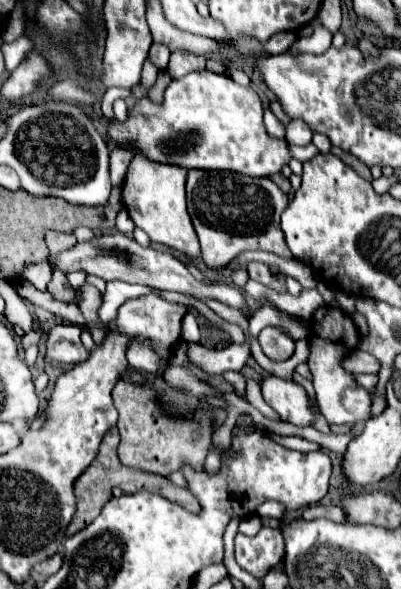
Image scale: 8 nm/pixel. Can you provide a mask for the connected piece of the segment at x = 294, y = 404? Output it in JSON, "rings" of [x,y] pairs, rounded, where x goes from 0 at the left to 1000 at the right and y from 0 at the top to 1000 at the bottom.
{"rings":[[[693,638],[658,642],[648,655],[663,686],[693,699],[703,715],[748,727],[778,723],[788,703],[758,655],[738,652],[733,645],[708,645]]]}

